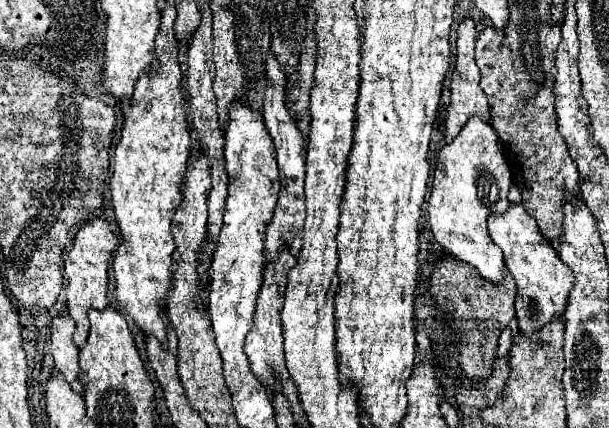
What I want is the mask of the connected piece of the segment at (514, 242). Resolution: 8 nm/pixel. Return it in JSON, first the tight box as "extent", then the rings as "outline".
{"extent":[488,204,574,342],"outline":[[[510,204],[510,208],[504,214],[490,216],[488,232],[492,236],[492,242],[496,242],[500,246],[500,250],[504,252],[506,268],[510,270],[510,274],[518,286],[518,294],[516,294],[518,328],[532,342],[540,342],[538,330],[544,324],[552,322],[554,318],[564,316],[574,276],[562,264],[562,260],[556,254],[556,250],[552,248],[552,244],[542,238],[536,222],[526,214],[526,210],[520,204]]]}

